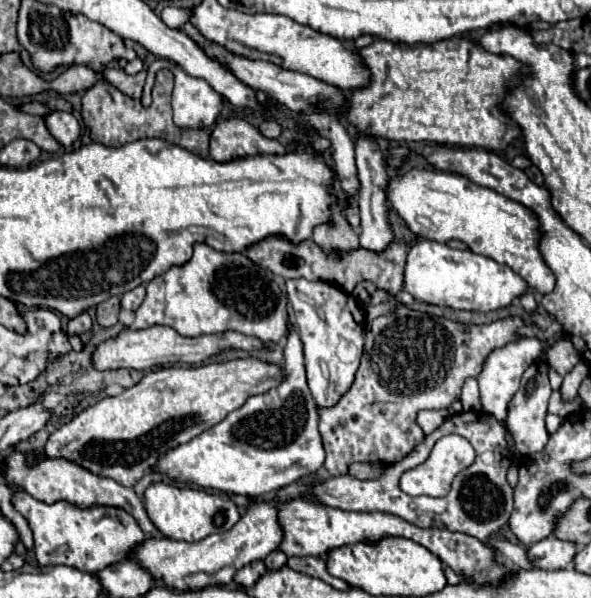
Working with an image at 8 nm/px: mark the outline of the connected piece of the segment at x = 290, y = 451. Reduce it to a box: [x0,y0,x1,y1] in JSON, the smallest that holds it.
[152,322,324,498]

